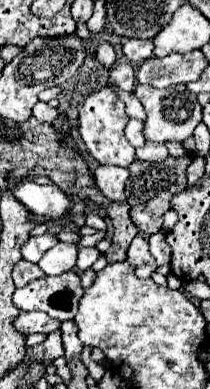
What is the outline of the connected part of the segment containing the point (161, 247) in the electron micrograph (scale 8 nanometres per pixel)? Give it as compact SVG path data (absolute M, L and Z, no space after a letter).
M157 232L155 236L149 238L149 244L151 244L151 256L157 260L157 264L169 264L169 258L171 258L171 250L165 242L165 234L163 232Z

